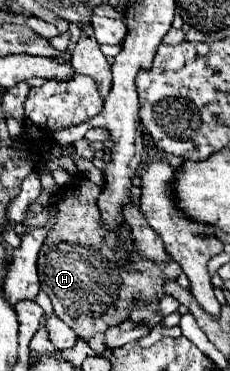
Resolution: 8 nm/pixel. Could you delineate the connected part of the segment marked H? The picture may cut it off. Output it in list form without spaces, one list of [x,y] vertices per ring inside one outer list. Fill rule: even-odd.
[[[83,181],[81,185],[67,185],[59,189],[57,195],[57,219],[55,219],[55,229],[49,231],[41,253],[39,253],[39,279],[41,279],[41,289],[49,295],[53,303],[55,315],[65,321],[93,351],[103,353],[105,351],[105,331],[113,325],[119,325],[127,319],[129,309],[133,305],[133,297],[163,297],[163,283],[175,279],[181,273],[181,267],[175,261],[157,265],[145,257],[141,257],[133,245],[131,231],[127,225],[119,227],[121,235],[115,235],[107,229],[103,229],[101,219],[99,219],[99,209],[95,205],[95,199],[99,197],[101,189],[99,185],[91,181]]]

